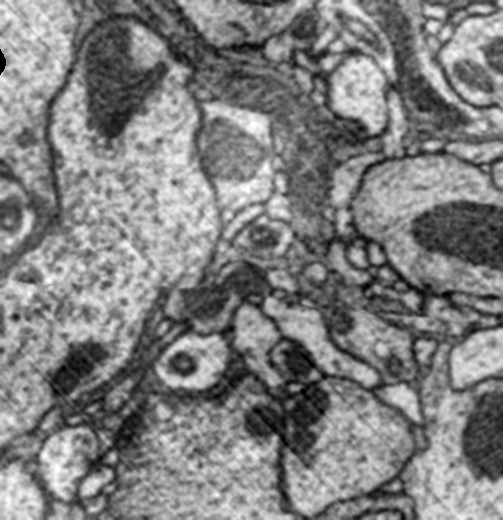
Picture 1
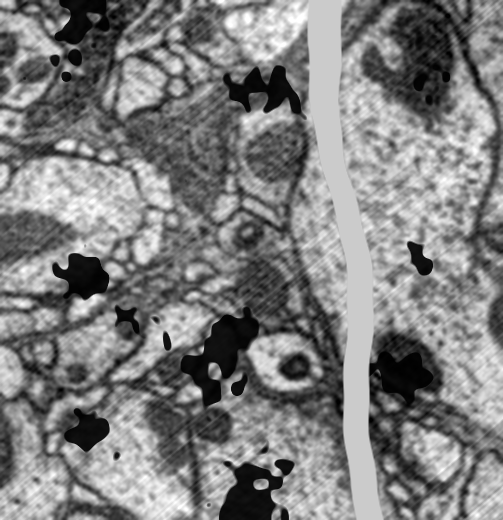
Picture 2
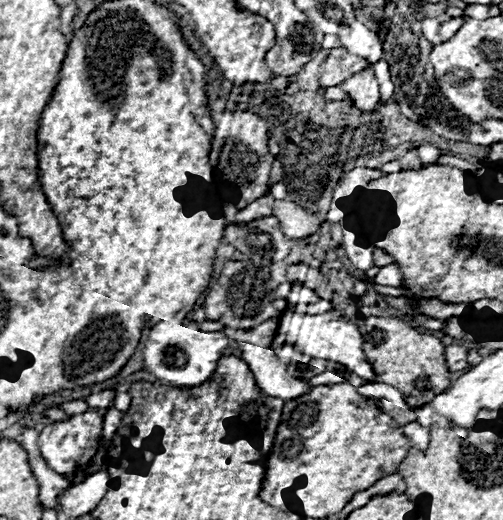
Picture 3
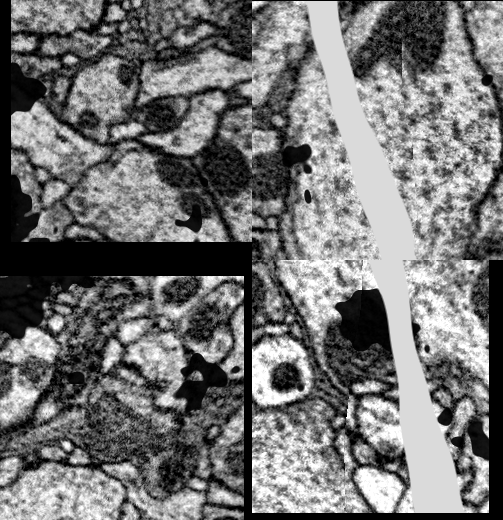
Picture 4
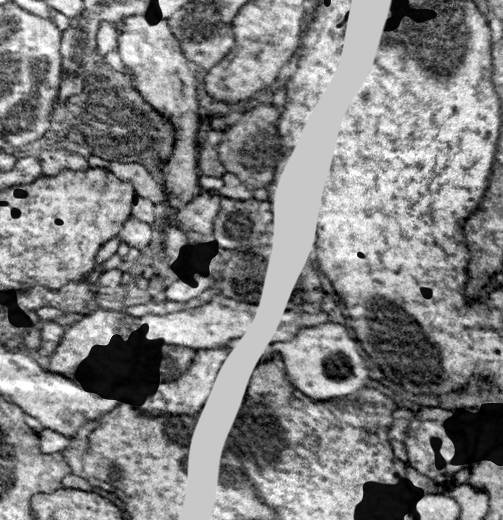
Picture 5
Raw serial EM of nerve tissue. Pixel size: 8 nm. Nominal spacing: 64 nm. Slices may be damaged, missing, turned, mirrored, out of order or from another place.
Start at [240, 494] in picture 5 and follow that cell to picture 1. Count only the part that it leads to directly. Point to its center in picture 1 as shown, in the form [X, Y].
[338, 444]

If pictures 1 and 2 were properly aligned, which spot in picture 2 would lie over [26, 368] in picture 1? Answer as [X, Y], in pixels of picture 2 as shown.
[470, 369]

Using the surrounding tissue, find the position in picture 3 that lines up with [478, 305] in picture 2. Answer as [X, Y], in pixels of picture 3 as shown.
[20, 298]

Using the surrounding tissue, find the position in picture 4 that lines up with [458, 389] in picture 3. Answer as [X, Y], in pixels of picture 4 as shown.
[51, 124]

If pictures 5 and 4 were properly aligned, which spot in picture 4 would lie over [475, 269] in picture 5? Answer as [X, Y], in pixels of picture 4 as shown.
[479, 244]

